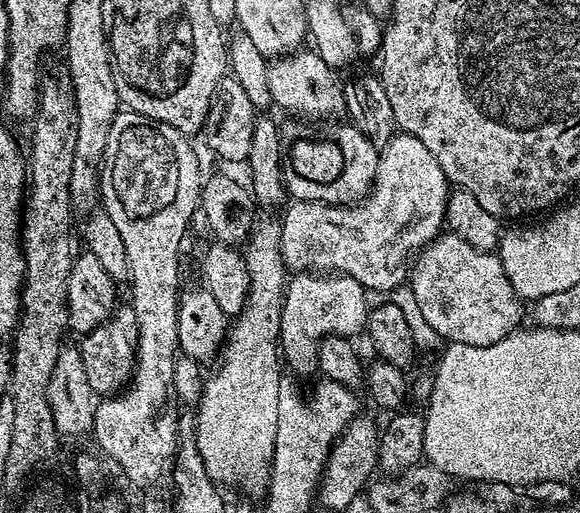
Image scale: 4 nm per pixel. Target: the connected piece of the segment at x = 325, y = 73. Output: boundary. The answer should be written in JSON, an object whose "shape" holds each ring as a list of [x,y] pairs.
{"shape":[[[303,50],[268,63],[269,94],[272,105],[284,108],[295,116],[339,116],[344,115],[343,87],[336,69],[331,68],[314,50]]]}

